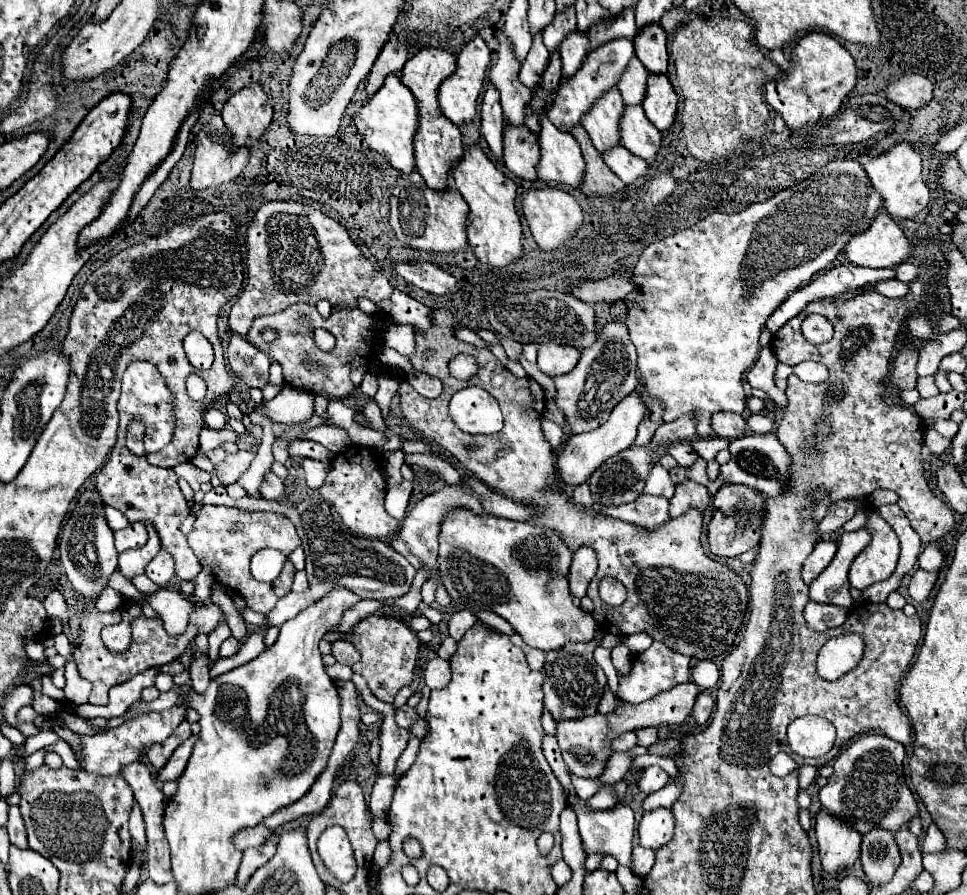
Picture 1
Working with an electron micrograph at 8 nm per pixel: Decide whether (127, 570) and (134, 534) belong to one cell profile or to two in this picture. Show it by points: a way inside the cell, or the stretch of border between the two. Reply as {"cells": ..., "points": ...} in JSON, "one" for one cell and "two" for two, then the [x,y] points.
{"cells":"two","points":[[118,553],[122,553],[126,550],[135,550],[144,547],[147,544],[148,533],[144,522]]}

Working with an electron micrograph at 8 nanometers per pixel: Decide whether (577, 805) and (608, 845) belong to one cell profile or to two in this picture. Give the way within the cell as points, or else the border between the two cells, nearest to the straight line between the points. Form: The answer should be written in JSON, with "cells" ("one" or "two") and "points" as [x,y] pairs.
{"cells":"one","points":[[606,837]]}

